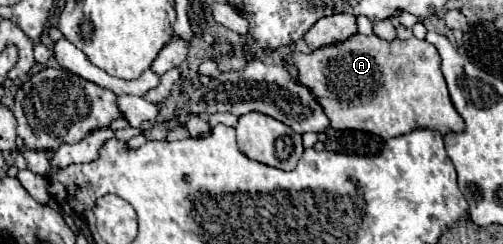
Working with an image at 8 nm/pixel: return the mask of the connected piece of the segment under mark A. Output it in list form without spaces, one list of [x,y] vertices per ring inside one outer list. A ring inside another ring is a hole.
[[[356,33],[346,41],[332,43],[332,45],[314,49],[310,53],[288,53],[284,61],[298,69],[296,81],[312,91],[312,95],[324,109],[334,129],[366,131],[382,137],[384,141],[406,135],[416,129],[432,129],[432,131],[438,131],[440,135],[446,135],[450,131],[454,133],[464,131],[464,119],[458,115],[458,111],[454,111],[454,105],[450,103],[450,95],[446,89],[446,81],[442,79],[440,55],[436,47],[424,39],[410,37],[406,41],[402,39],[386,41],[376,35]],[[366,89],[374,89],[374,93],[366,97]]]

